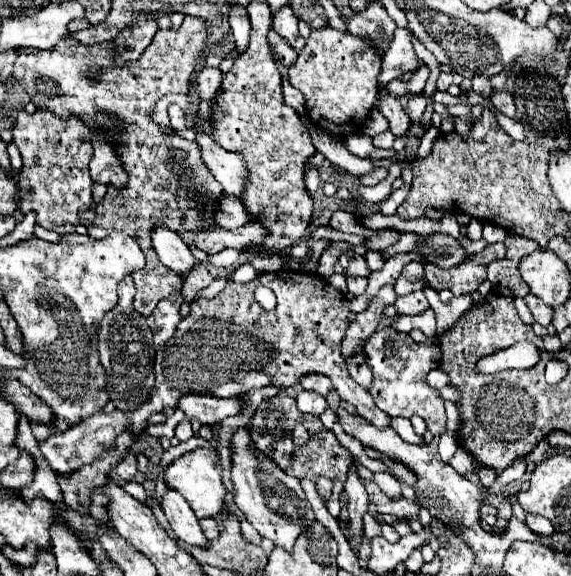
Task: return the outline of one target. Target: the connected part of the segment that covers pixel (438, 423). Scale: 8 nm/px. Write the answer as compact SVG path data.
M381 327L367 339L365 343L365 357L373 371L373 385L369 393L375 399L375 405L391 417L413 417L417 415L425 419L427 427L433 435L441 435L445 429L445 401L441 399L439 391L429 387L427 373L431 369L439 369L441 351L435 341L415 343L411 335L395 331L393 327Z

